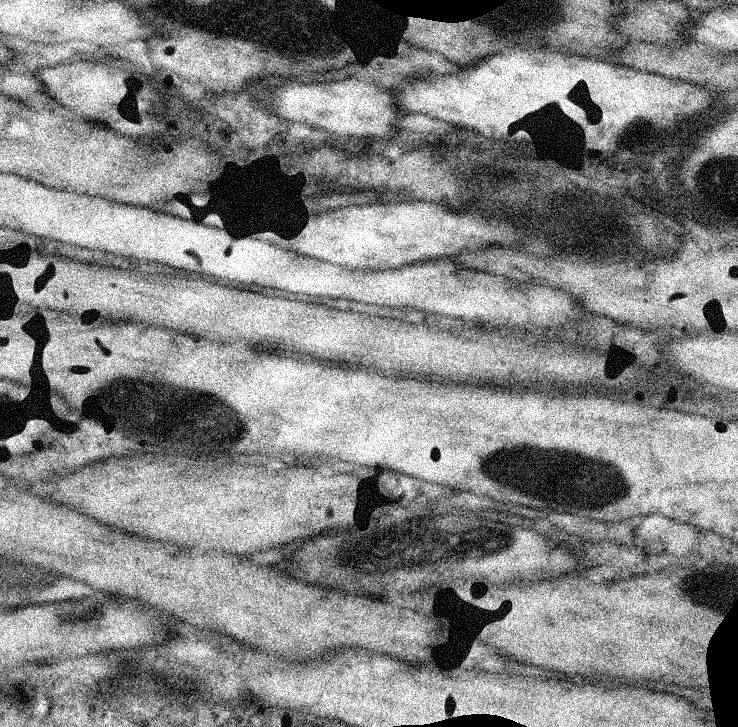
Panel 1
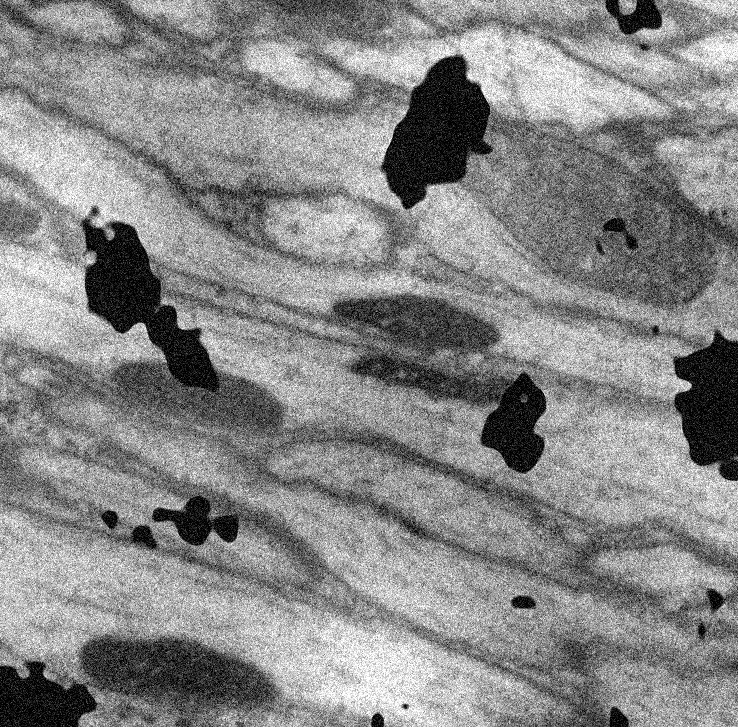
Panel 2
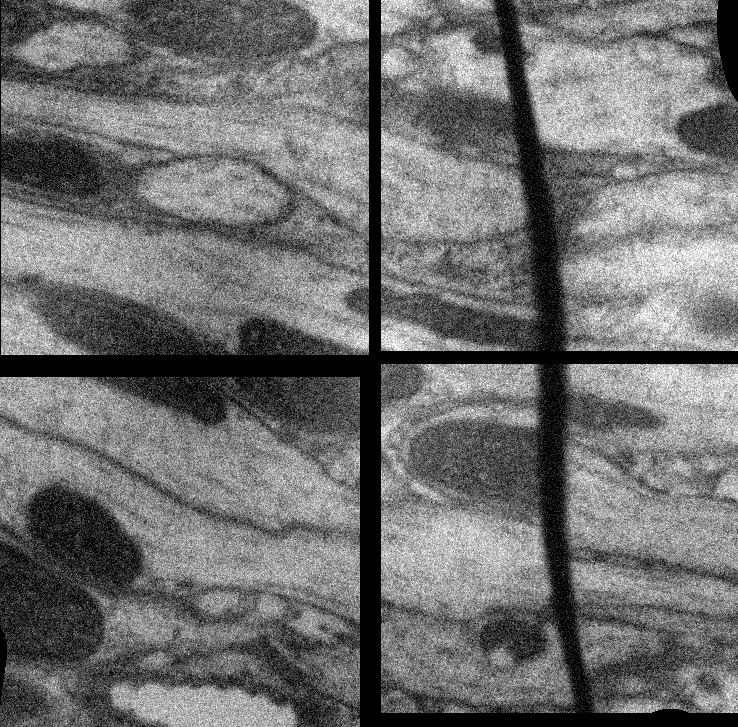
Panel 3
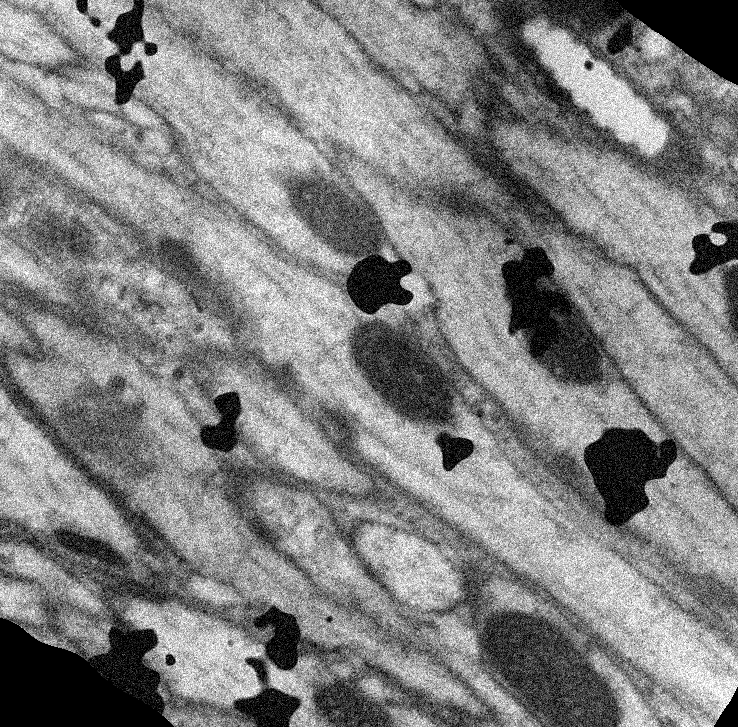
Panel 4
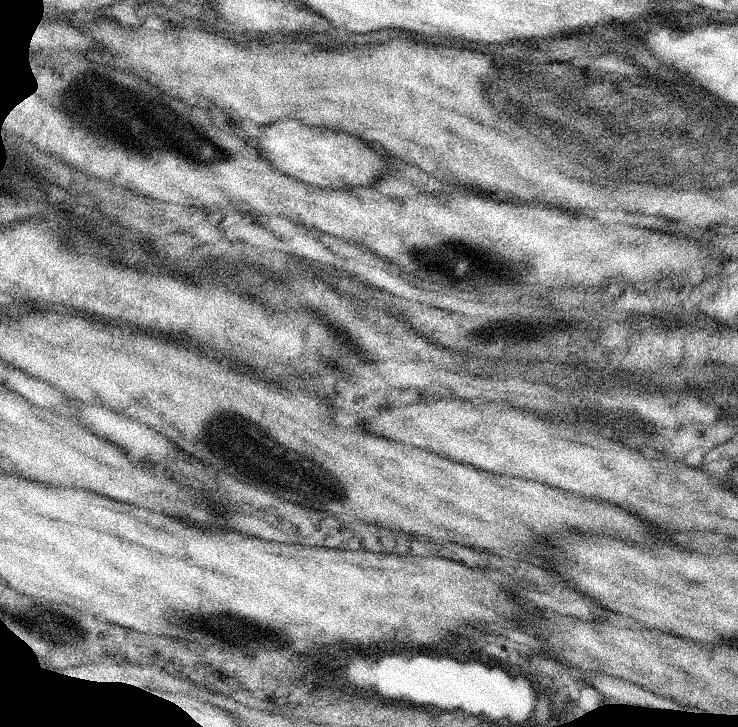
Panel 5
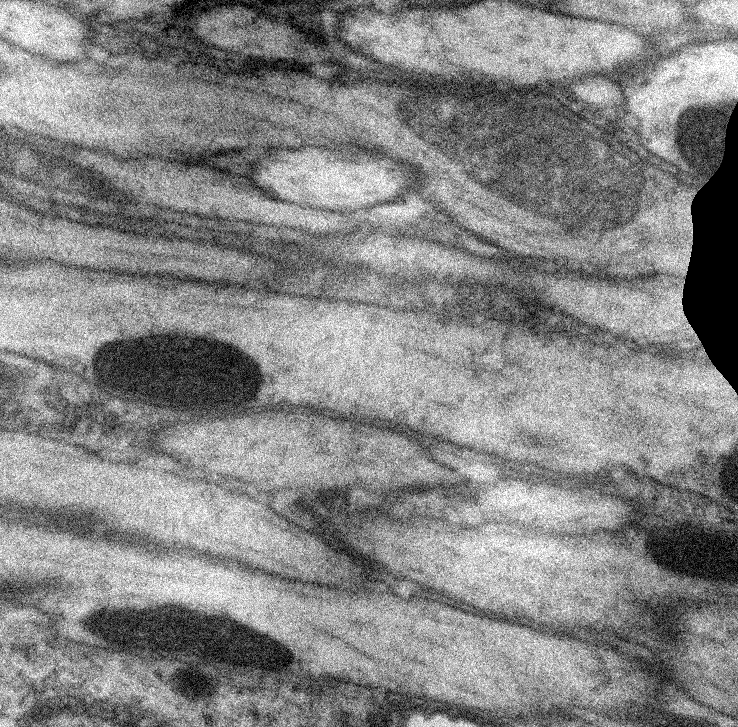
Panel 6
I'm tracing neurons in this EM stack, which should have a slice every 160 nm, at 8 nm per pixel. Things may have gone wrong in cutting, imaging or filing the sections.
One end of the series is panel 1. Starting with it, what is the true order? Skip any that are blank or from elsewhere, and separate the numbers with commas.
1, 6, 2, 5, 4, 3

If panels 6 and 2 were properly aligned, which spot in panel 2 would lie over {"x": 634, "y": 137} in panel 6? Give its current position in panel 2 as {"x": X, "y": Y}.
{"x": 714, "y": 216}

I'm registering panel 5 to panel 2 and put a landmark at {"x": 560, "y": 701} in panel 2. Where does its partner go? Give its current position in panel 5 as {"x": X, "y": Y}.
{"x": 639, "y": 611}

